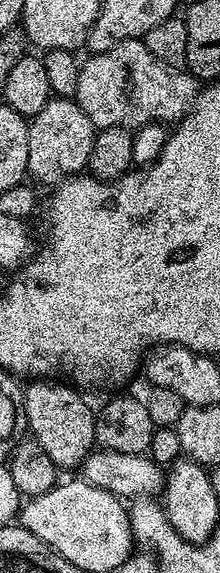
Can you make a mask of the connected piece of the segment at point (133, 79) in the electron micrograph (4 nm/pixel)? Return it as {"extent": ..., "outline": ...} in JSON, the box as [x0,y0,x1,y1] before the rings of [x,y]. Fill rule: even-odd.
{"extent":[74,39,197,131],"outline":[[[133,39],[118,41],[110,51],[83,58],[74,100],[97,130],[118,127],[135,131],[151,121],[175,123],[183,119],[197,100],[196,85],[191,72],[154,59],[143,40]]]}

